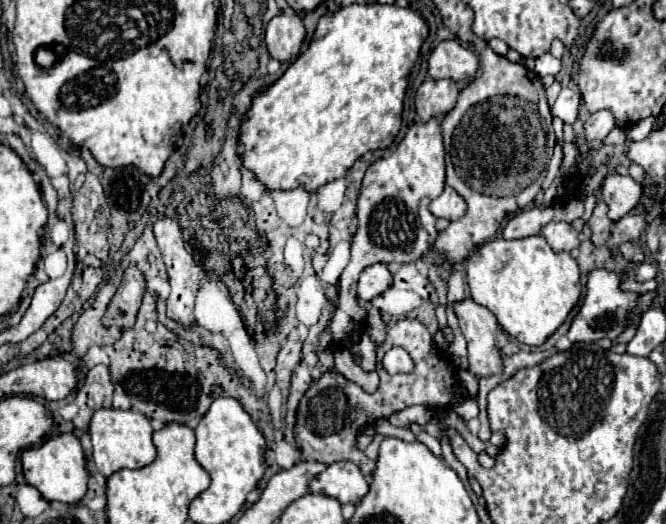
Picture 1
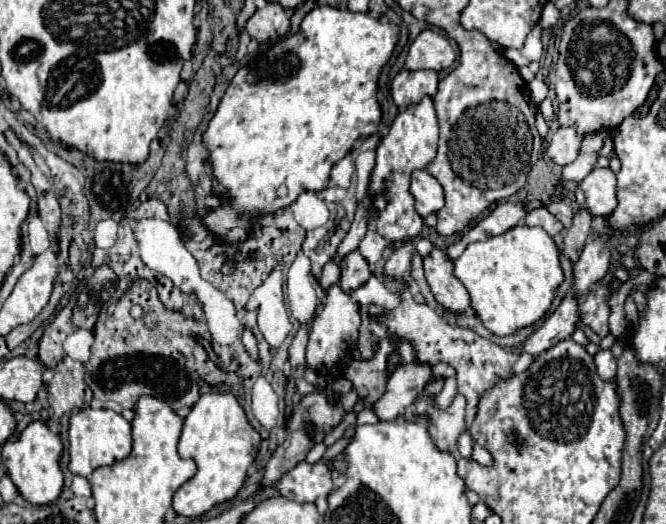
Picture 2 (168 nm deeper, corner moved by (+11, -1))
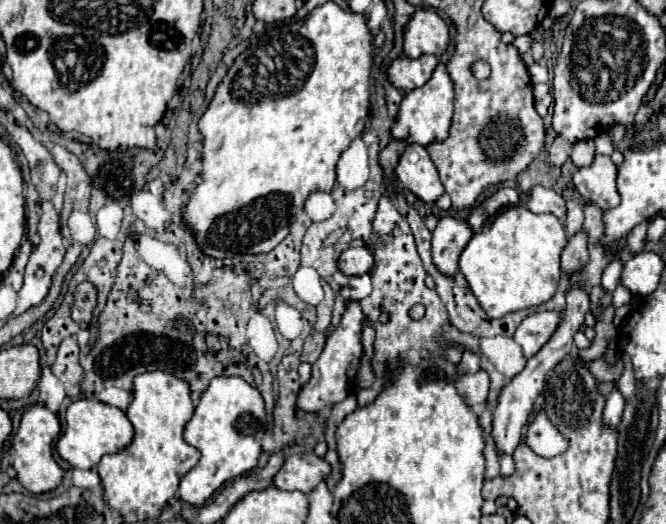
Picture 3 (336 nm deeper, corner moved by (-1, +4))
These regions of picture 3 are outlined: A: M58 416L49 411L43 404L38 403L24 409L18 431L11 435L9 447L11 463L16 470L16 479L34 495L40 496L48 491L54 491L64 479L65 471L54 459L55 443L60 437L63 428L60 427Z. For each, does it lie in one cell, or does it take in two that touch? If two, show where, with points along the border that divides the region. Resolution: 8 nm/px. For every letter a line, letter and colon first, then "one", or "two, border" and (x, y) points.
A: one

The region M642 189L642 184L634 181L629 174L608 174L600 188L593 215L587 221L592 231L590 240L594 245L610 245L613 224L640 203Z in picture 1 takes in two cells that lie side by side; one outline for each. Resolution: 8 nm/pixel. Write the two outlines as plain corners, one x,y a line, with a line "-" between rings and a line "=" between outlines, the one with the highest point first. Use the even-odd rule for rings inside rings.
611,172
603,181
598,197
609,206
608,216
612,224
632,212
642,197
642,184
637,183
629,174
=
598,197
593,215
591,215
591,219
587,221
587,225
589,226
590,231
592,231
590,240
594,245
610,245
613,224
609,219
608,211
609,206
607,206
607,203

